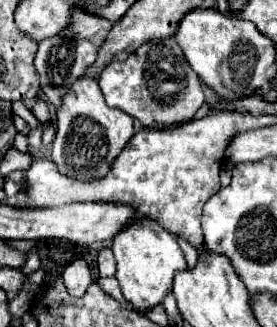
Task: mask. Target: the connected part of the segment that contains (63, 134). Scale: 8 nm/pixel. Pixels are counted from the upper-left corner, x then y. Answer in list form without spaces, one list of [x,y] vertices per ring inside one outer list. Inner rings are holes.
[[[80,77],[64,97],[56,113],[56,137],[52,141],[52,161],[58,171],[78,181],[96,181],[110,173],[114,159],[134,135],[134,119],[122,111],[110,109],[94,79]]]

